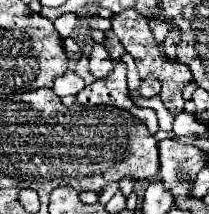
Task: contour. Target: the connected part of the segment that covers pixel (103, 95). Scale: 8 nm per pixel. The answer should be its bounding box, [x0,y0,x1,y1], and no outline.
[77,61,159,135]

